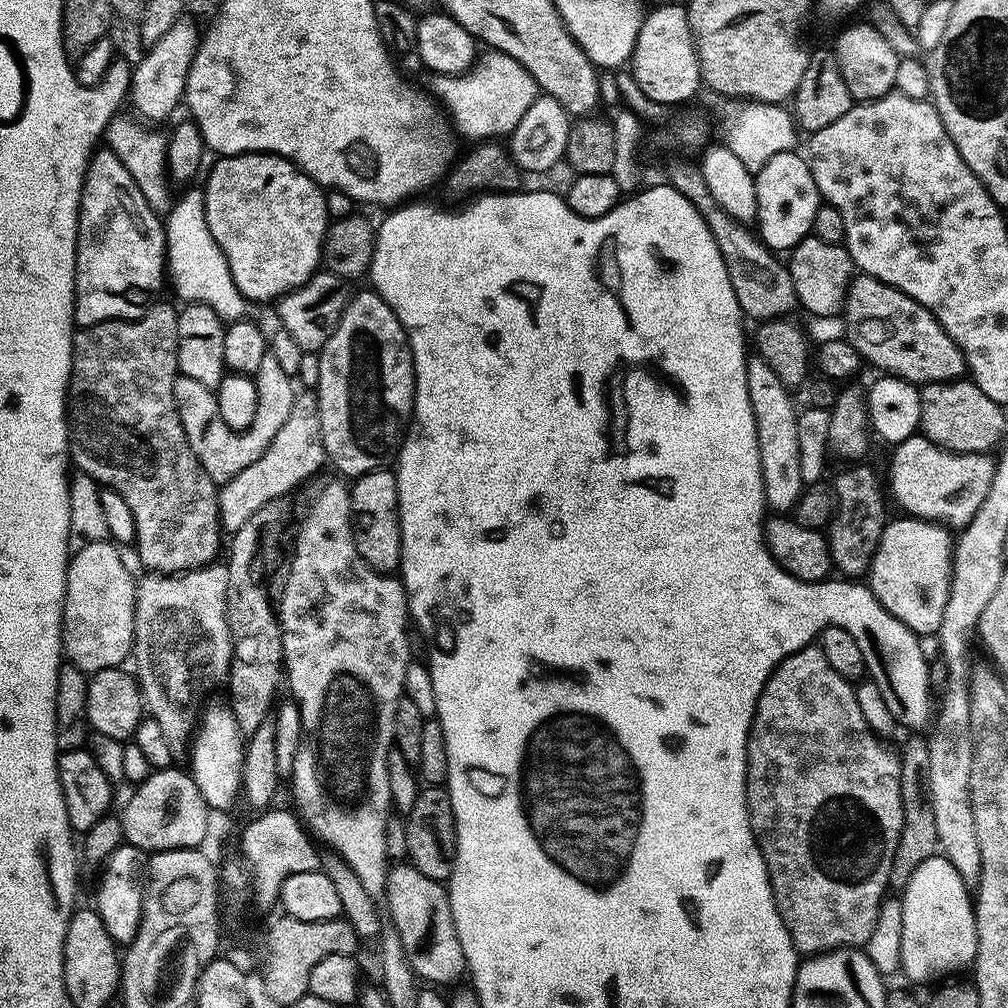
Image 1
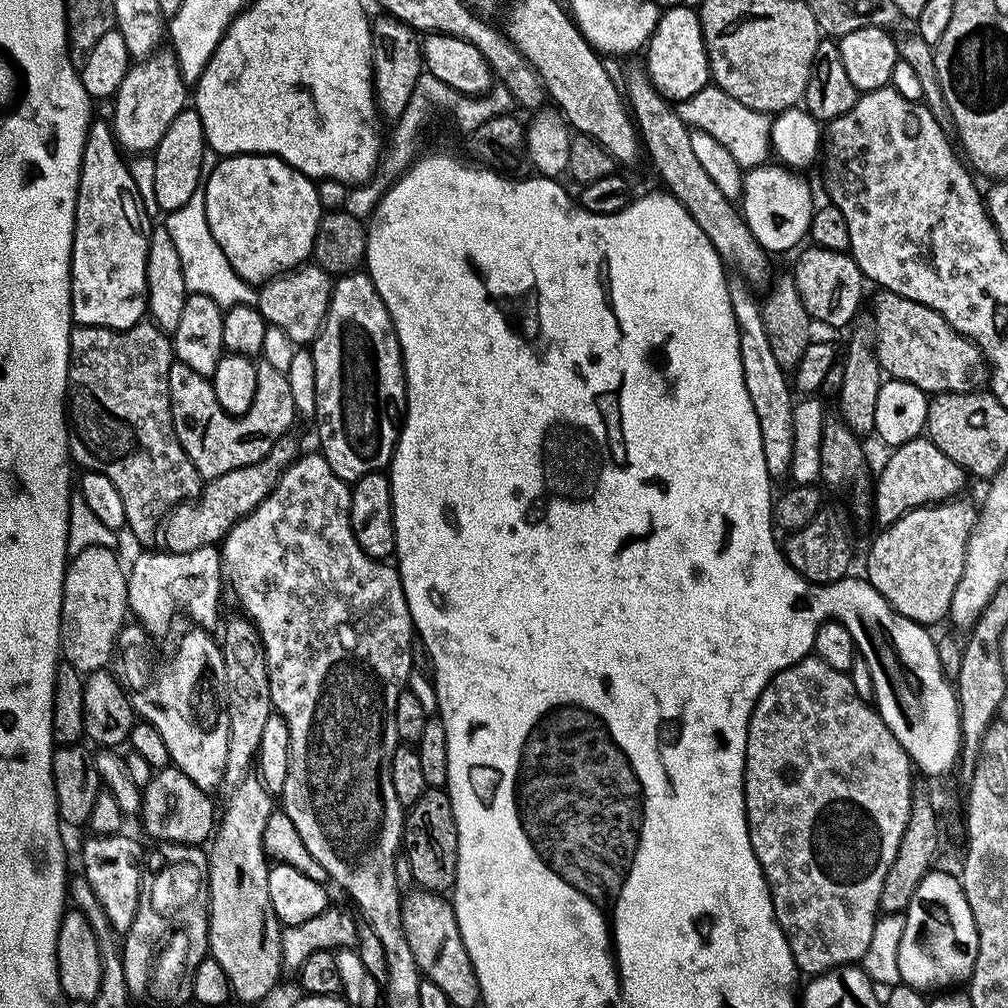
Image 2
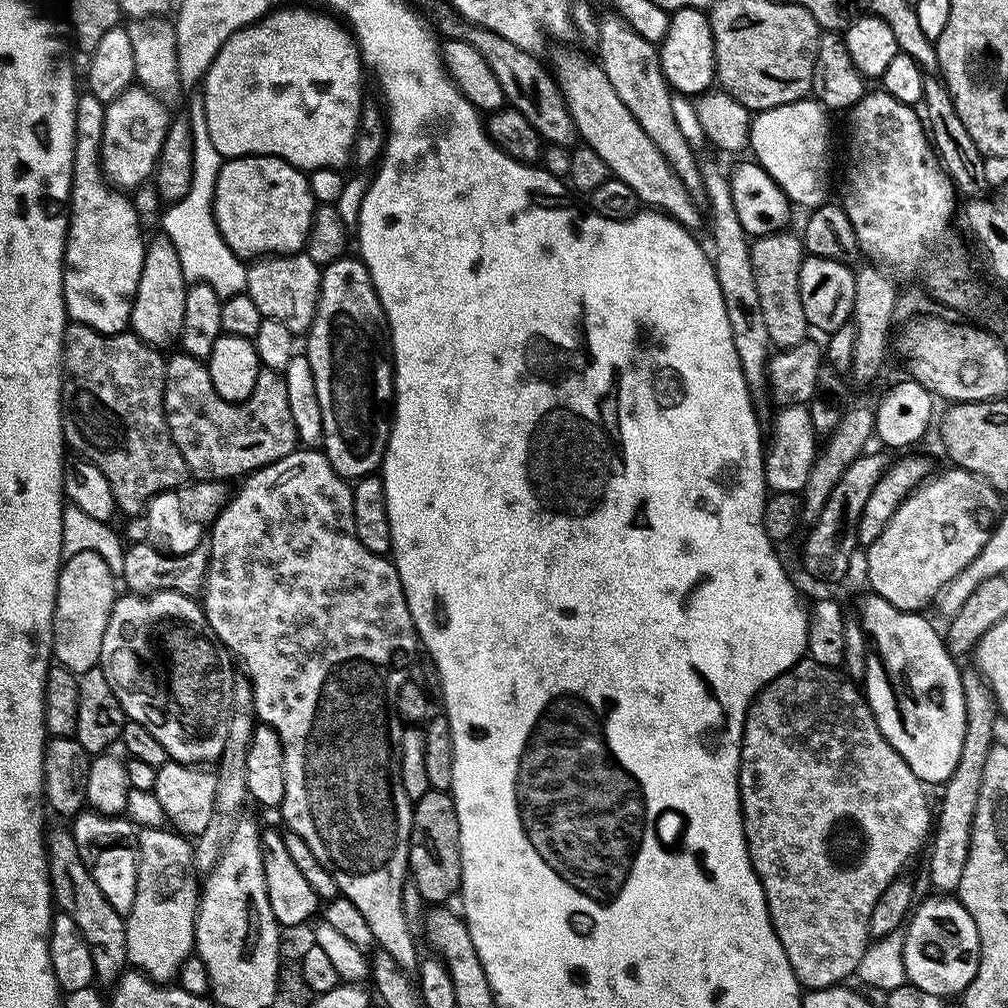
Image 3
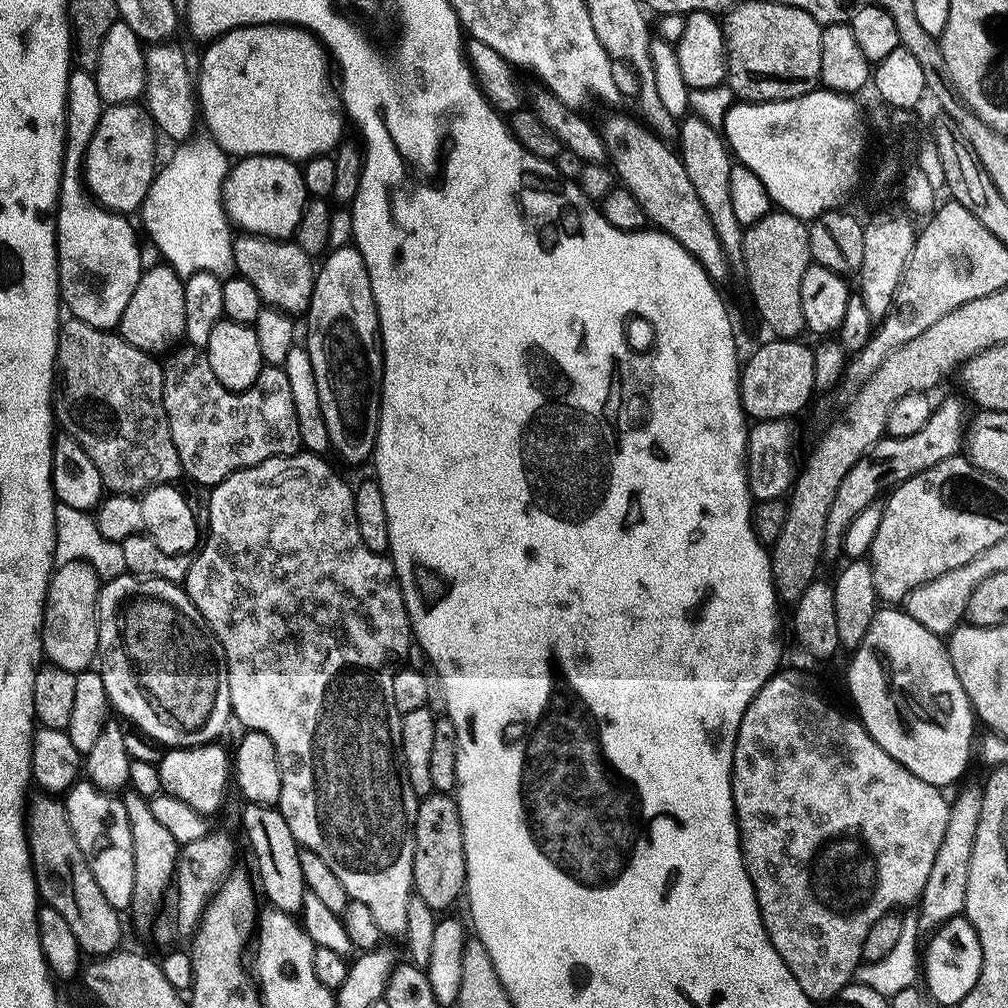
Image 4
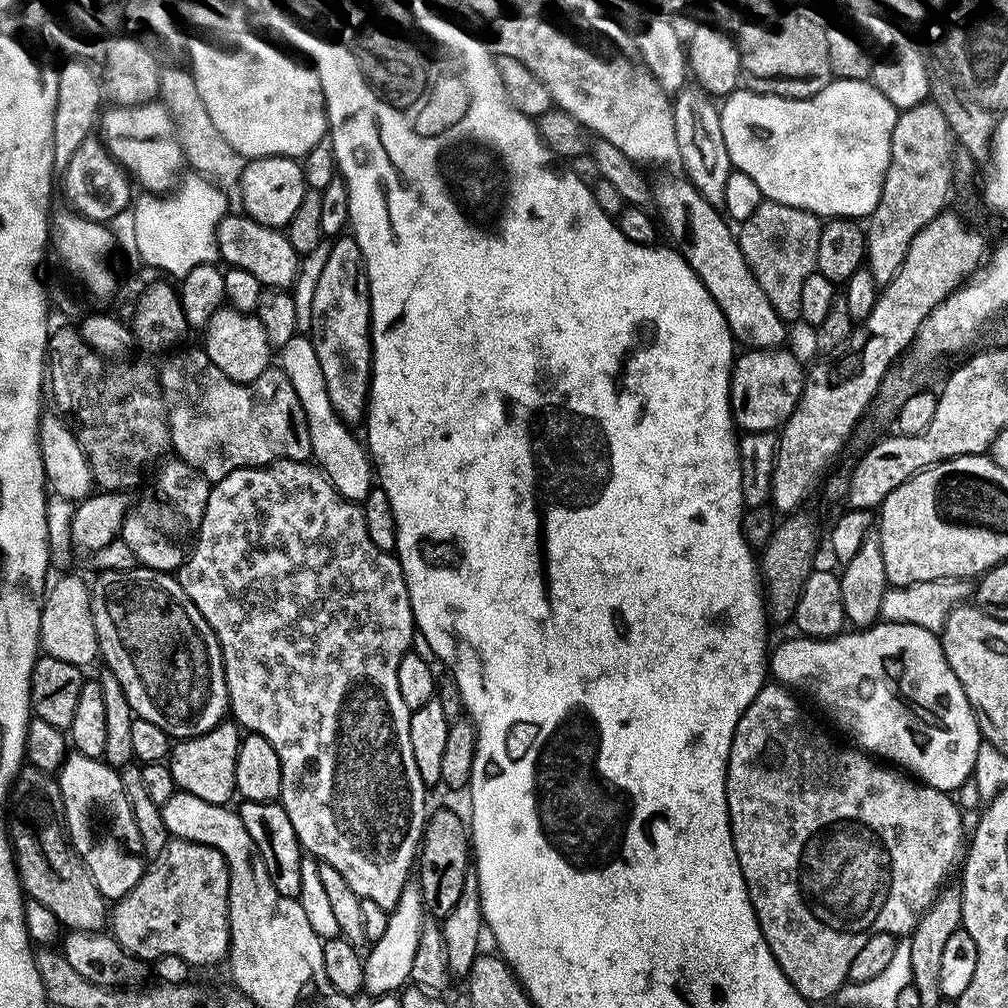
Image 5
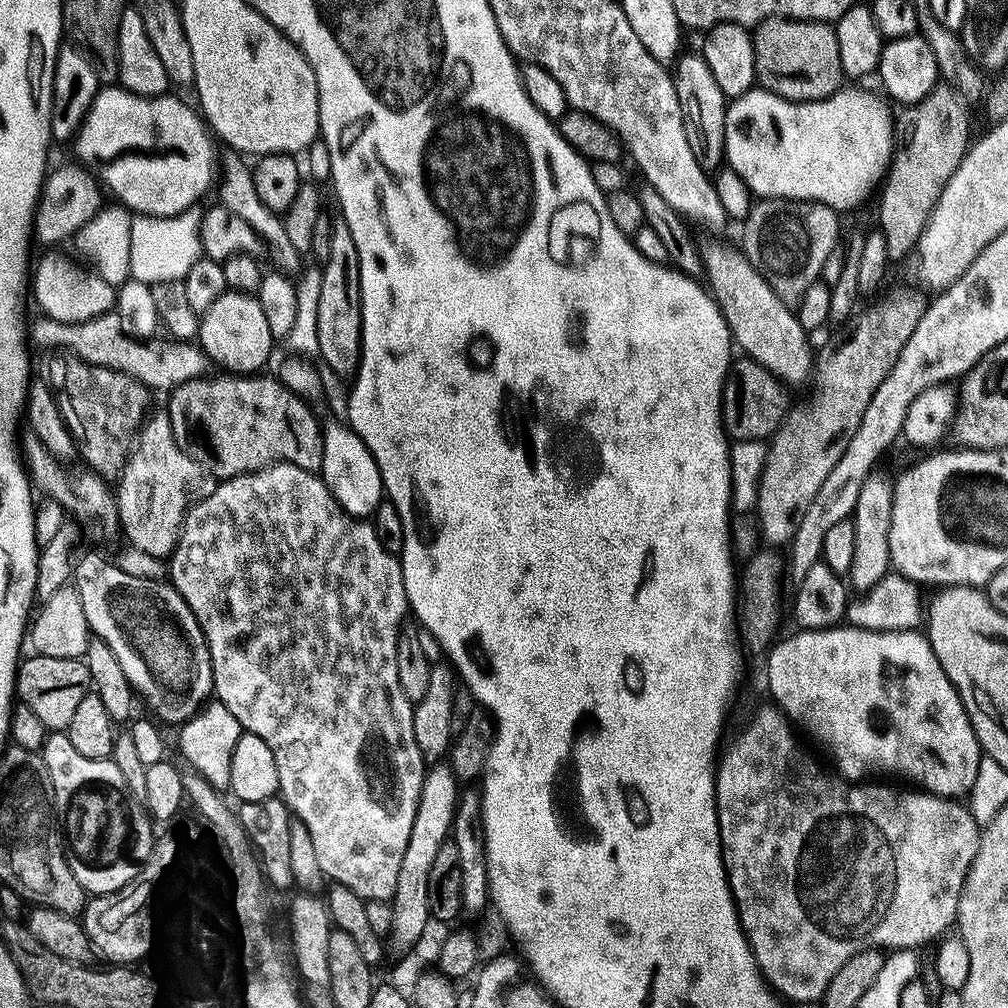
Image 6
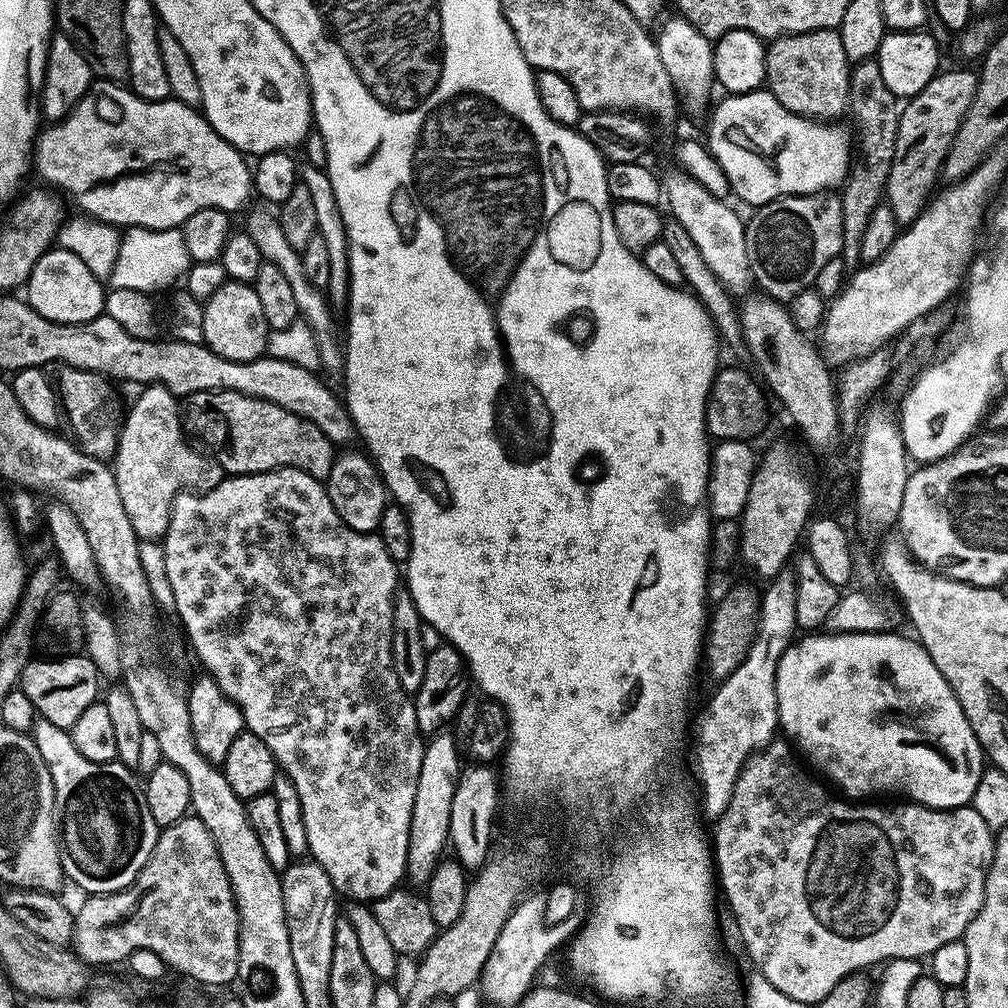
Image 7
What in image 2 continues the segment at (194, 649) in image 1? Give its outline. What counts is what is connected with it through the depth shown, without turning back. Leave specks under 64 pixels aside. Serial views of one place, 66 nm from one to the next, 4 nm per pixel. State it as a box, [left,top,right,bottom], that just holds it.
[128,546,226,632]

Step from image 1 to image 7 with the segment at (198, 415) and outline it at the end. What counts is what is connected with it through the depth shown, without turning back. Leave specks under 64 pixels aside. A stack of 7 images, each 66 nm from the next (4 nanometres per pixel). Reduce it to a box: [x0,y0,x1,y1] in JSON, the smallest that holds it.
[182,392,337,482]

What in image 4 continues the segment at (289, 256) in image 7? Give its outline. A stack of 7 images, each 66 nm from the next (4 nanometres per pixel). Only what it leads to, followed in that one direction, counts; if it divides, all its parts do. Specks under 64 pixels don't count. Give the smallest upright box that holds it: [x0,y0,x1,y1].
[145,42,199,144]

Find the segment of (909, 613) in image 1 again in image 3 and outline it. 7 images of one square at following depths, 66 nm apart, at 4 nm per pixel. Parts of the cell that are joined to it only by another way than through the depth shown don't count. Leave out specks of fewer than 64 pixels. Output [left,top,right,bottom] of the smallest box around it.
[867,467,1004,614]

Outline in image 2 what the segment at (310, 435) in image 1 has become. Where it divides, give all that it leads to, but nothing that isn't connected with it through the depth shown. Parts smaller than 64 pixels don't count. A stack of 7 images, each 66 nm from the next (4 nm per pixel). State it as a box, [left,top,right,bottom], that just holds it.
[164,438,302,554]

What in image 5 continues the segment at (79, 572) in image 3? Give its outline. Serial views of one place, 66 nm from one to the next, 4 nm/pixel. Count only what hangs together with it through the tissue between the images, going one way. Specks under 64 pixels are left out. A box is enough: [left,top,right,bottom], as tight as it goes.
[40,576,101,669]

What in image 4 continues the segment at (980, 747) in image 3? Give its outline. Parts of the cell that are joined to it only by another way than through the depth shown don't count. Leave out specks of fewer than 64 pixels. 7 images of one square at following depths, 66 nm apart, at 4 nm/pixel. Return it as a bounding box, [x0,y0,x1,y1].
[917,783,984,934]

